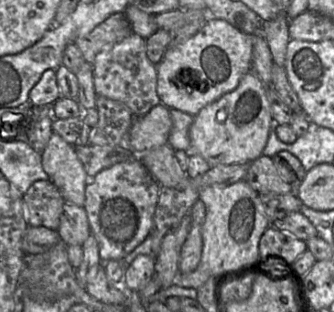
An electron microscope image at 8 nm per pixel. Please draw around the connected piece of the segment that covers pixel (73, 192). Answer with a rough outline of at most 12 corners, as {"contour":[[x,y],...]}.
{"contour":[[53,132],[42,167],[65,202],[84,206],[88,178]]}

